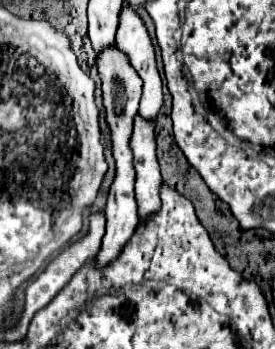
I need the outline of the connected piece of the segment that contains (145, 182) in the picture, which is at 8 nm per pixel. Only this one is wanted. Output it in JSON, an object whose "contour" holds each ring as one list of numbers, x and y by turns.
{"contour":[[136,116,136,130,132,134,132,150,136,162,136,200,138,214,146,218,160,210,160,166,156,160,156,138,154,138,154,122,144,122]]}

